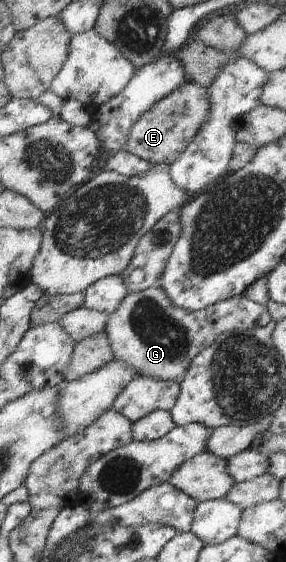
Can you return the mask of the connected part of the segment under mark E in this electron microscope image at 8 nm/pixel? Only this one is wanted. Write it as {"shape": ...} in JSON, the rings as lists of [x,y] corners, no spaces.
{"shape":[[[196,83],[181,84],[174,92],[155,102],[132,125],[123,150],[149,163],[171,165],[204,124],[209,111],[208,91]]]}

